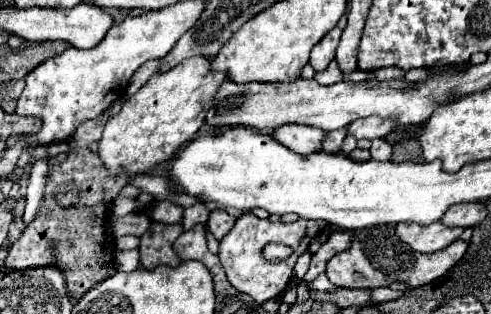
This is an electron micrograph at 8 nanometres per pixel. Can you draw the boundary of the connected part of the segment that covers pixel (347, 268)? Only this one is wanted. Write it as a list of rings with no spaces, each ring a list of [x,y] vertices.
[[[377,225],[377,227],[367,227],[363,231],[353,231],[351,247],[343,253],[337,253],[327,263],[325,273],[329,281],[335,283],[337,287],[373,289],[373,287],[389,287],[395,281],[405,283],[407,287],[421,287],[445,275],[463,257],[465,251],[467,251],[467,243],[461,239],[453,241],[445,249],[431,255],[423,255],[411,249],[405,251],[405,243],[397,239],[393,225]]]

